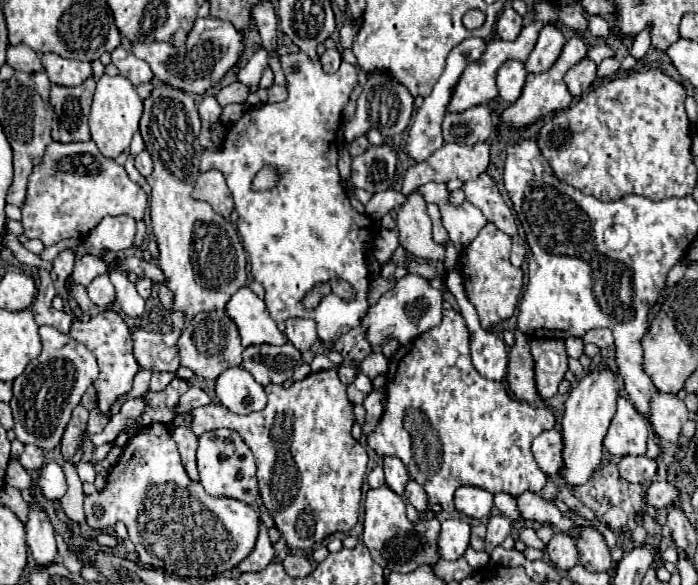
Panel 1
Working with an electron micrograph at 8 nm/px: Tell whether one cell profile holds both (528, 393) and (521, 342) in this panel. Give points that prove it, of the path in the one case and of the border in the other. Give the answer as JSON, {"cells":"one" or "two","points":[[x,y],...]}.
{"cells":"one","points":[[526,368]]}

